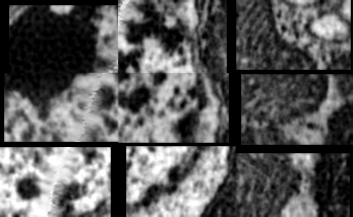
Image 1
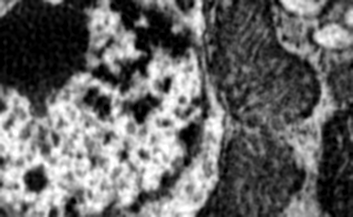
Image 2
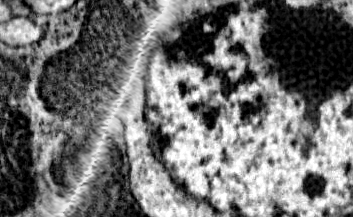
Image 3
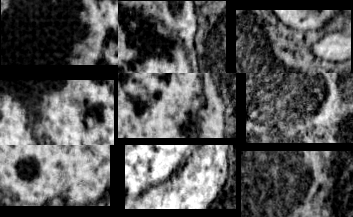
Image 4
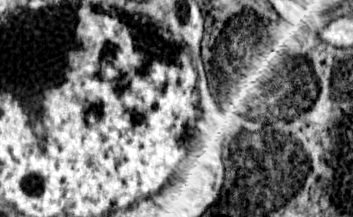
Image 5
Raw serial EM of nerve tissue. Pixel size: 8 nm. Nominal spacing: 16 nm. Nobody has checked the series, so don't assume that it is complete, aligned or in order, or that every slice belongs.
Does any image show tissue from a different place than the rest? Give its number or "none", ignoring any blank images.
none

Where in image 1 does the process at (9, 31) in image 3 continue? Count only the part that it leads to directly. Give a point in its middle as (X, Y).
(332, 27)

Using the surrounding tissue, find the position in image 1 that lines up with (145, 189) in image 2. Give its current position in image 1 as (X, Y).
(155, 183)

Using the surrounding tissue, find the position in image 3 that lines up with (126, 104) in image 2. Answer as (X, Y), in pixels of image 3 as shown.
(223, 109)

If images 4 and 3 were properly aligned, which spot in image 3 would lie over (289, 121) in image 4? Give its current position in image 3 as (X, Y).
(76, 118)

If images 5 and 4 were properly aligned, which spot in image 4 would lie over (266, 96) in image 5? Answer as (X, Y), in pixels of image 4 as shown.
(274, 100)

